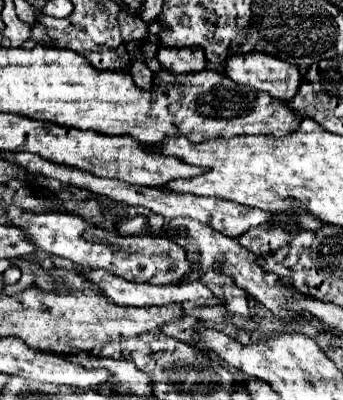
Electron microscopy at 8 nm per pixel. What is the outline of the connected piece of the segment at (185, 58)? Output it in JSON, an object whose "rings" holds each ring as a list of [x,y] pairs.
{"rings":[[[200,46],[160,48],[158,62],[174,74],[190,74],[190,72],[200,72],[206,68],[204,50],[200,50]]]}

